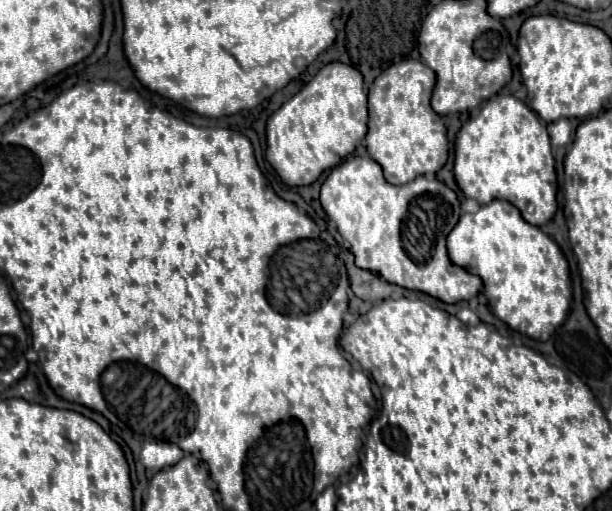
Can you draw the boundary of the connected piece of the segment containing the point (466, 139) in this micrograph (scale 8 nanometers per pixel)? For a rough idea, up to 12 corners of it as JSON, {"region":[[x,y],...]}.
{"region":[[513,95],[455,141],[455,179],[527,223],[557,211],[547,125]]}

